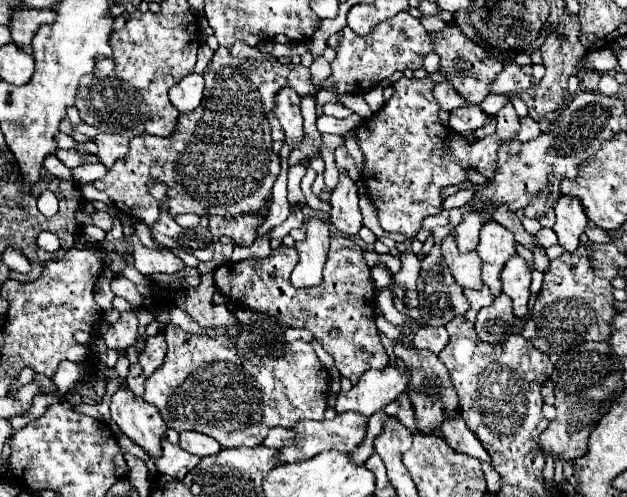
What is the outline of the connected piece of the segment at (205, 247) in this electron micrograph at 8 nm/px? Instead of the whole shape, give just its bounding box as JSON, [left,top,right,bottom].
[150,203,214,261]

